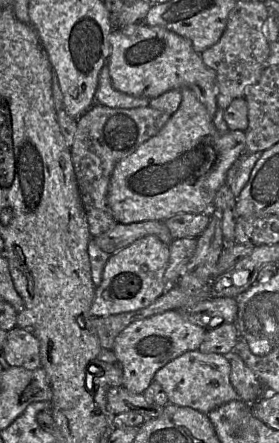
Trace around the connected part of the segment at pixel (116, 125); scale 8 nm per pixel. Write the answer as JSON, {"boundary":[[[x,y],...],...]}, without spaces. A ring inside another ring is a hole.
{"boundary":[[[94,104],[77,120],[77,131],[70,151],[92,239],[118,223],[107,202],[110,179],[116,165],[155,136],[170,117],[168,113],[150,106],[124,109]]]}

